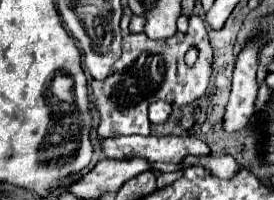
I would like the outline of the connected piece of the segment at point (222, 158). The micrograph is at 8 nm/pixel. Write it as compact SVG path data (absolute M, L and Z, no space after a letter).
M210 153L208 157L184 157L184 161L180 163L184 169L188 167L198 167L202 165L204 169L208 169L214 177L220 177L220 179L232 179L236 175L236 171L240 173L240 165L238 161L232 157L232 155L214 155Z

